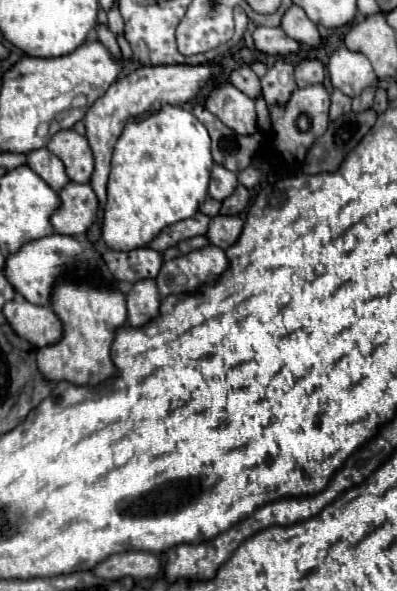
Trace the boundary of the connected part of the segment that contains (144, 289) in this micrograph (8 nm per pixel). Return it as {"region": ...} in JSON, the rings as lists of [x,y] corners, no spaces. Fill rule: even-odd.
{"region":[[[155,280],[135,282],[127,294],[127,322],[131,326],[143,326],[159,314],[161,296]]]}

